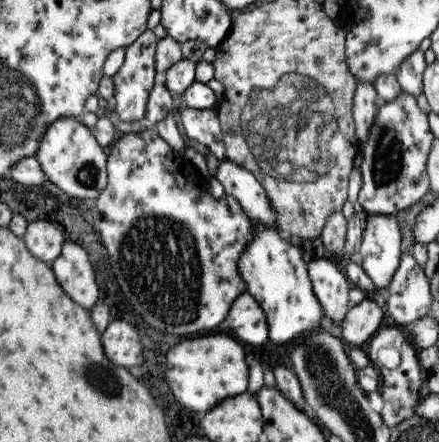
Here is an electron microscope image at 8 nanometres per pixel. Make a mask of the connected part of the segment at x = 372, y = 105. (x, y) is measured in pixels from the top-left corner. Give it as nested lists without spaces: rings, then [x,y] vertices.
[[[356,83],[352,97],[352,117],[355,139],[362,145],[369,135],[369,127],[379,107],[379,99],[372,85]]]

